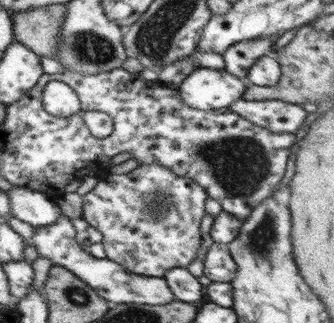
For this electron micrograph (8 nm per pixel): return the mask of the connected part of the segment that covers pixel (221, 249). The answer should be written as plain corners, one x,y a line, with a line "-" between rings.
211,243
206,250
202,250
202,275
212,282
227,283
235,274
235,263
229,254
226,244

